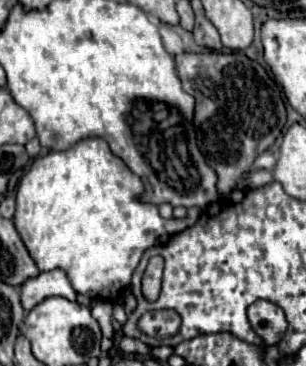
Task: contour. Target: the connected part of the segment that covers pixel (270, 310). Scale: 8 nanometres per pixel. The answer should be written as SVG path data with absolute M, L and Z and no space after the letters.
M256 301L254 305L250 305L248 321L250 327L262 337L262 341L271 341L268 345L278 343L288 327L282 309L278 309L278 305L270 301Z

